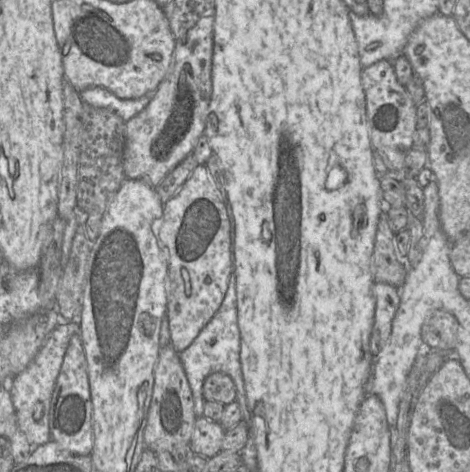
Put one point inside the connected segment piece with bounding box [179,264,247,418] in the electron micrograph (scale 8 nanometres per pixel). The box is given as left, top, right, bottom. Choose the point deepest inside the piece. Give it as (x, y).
(217, 347)

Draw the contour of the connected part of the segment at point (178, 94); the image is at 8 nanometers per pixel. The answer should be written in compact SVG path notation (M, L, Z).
M213 16L201 17L183 40L176 41L169 71L156 89L153 99L140 113L125 123L123 168L126 178L142 180L151 187L157 187L173 168L191 155L205 131L212 96L213 47Z

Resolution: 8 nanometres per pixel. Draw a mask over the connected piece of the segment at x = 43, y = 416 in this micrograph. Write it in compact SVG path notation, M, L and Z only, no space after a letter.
M61 321L58 323L32 362L8 382L18 429L25 434L33 447L51 440L49 428L51 399L70 339L76 333L80 333L80 324L77 321Z

